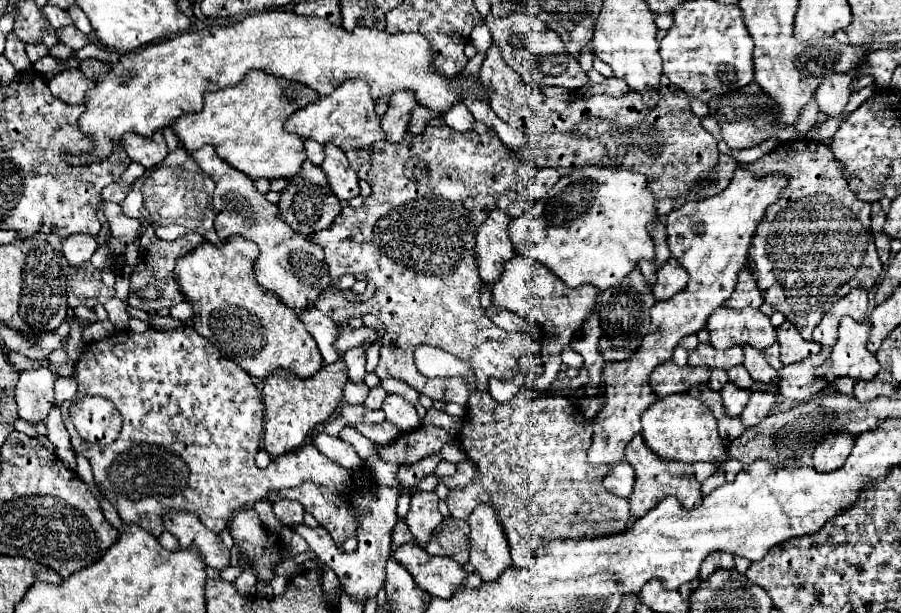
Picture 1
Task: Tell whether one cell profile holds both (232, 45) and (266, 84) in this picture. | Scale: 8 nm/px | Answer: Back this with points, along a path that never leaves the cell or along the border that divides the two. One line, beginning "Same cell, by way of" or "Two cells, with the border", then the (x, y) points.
Two cells, with the border (219, 90), (237, 85), (252, 70), (265, 71), (265, 73), (285, 78), (288, 81), (299, 82), (306, 86)

